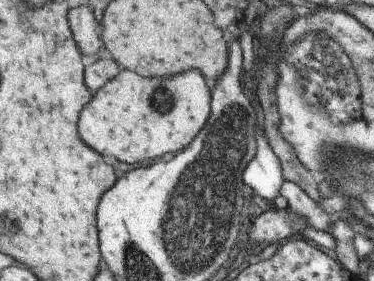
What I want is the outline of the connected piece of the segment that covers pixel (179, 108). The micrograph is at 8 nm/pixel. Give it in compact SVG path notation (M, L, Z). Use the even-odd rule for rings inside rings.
M199 69L185 71L185 73L175 75L175 77L155 77L155 79L141 77L139 73L133 73L133 71L123 71L119 77L115 77L113 81L107 83L92 100L91 105L89 105L89 111L85 111L85 115L81 117L81 135L85 135L85 143L89 143L91 147L97 147L97 152L103 153L105 156L113 156L117 160L131 165L143 163L143 161L154 161L154 159L165 157L167 153L180 154L181 151L185 151L191 147L191 143L196 141L201 131L205 130L205 127L208 126L209 121L212 119L213 95L214 91L211 91L209 85L207 85L207 77Z

